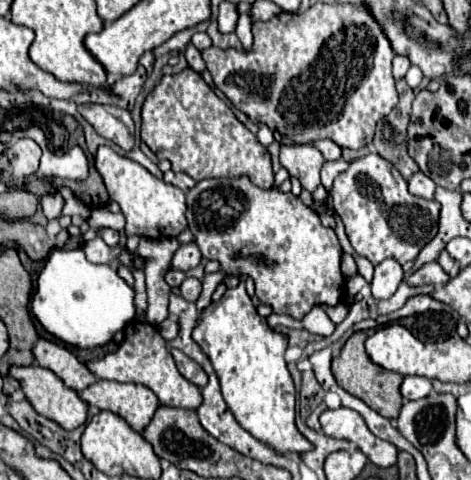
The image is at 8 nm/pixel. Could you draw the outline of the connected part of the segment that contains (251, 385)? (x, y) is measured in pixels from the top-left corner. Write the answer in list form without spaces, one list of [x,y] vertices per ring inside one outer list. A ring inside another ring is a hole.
[[[244,281],[234,289],[226,289],[218,301],[212,301],[198,313],[198,325],[192,331],[192,339],[212,361],[222,397],[236,421],[248,433],[274,447],[278,453],[304,453],[312,449],[312,443],[294,425],[296,389],[284,361],[288,337],[276,333],[268,321],[256,313]]]

